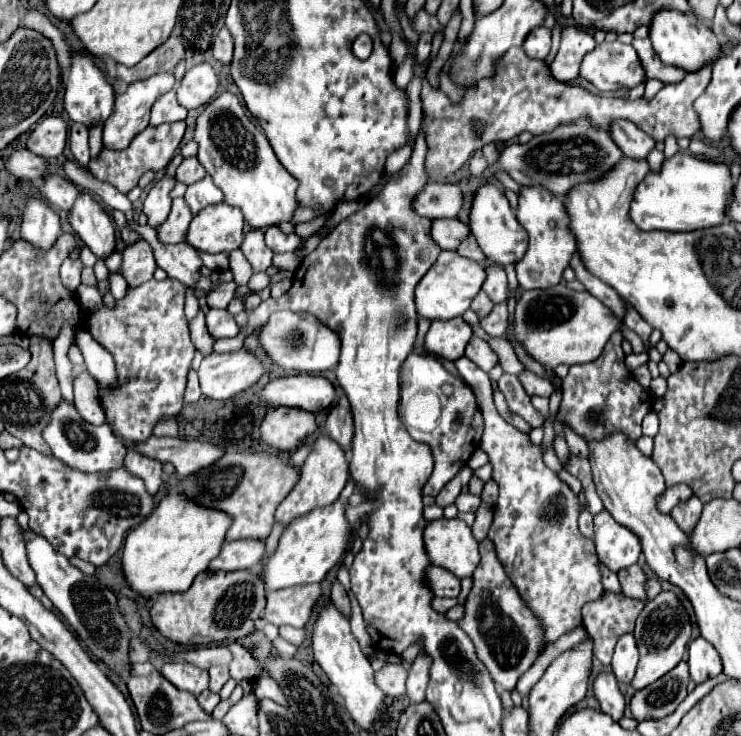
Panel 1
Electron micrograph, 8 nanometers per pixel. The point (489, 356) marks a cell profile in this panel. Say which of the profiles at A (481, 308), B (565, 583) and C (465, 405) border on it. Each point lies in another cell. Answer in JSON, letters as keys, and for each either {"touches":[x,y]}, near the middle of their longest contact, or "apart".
{"A":"apart","B":{"touches":[475,364]},"C":"apart"}

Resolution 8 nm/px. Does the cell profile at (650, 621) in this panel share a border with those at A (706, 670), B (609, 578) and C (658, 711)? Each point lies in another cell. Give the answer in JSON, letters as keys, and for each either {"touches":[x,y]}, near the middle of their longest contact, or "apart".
{"A":{"touches":[687,648]},"B":"apart","C":{"touches":[662,675]}}

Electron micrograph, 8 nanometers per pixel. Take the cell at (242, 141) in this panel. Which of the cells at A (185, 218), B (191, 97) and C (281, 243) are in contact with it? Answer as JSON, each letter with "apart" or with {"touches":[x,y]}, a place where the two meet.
{"A":"apart","B":{"touches":[212,98]},"C":{"touches":[270,226]}}

